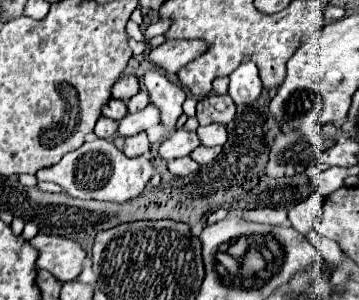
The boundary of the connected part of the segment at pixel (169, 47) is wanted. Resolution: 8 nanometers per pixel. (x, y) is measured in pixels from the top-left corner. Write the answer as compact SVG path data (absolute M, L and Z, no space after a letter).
M167 40L153 48L145 58L165 72L177 72L201 52L205 52L205 44L201 40Z

